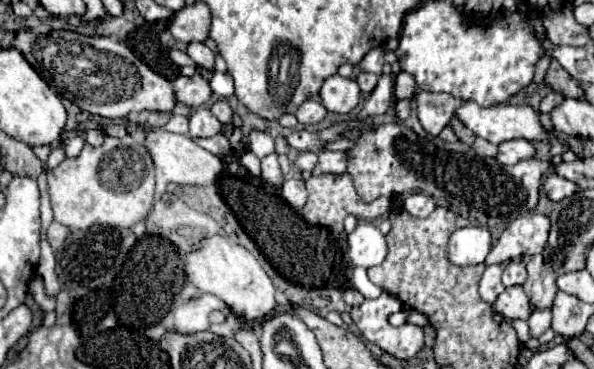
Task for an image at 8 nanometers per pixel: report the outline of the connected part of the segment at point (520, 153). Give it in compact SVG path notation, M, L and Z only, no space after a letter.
M508 140L504 144L500 144L500 152L496 156L496 160L500 164L516 164L520 160L528 160L536 154L534 144L528 140Z

